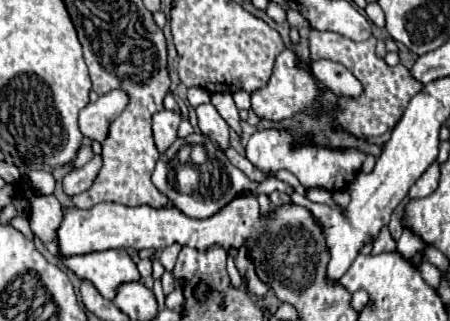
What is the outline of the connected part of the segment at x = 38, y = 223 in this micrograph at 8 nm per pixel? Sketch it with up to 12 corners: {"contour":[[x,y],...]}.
{"contour":[[19,186],[31,202],[33,234],[57,254],[55,230],[63,218],[59,200]]}

